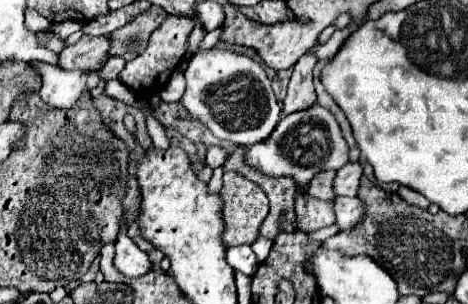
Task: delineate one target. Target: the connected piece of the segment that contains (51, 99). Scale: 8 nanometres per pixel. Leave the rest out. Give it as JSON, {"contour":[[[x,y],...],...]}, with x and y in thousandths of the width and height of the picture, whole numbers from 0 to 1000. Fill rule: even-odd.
{"contour":[[[68,204],[85,250],[85,316],[115,355],[154,355],[175,316],[209,283],[209,243],[192,230],[137,230],[98,204]]]}

